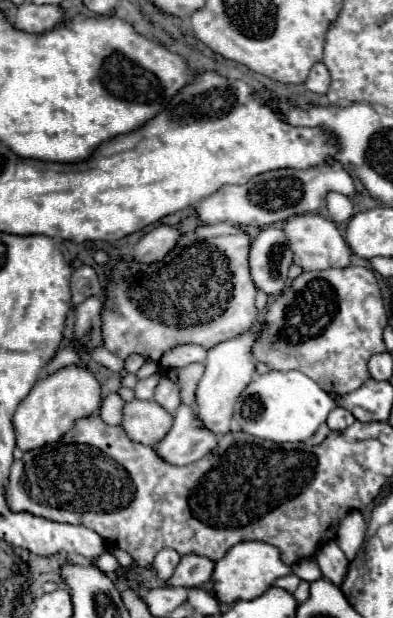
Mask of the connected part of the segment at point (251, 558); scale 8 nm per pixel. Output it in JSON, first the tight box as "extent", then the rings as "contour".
{"extent":[212,542,292,602],"contour":[[[242,542],[230,548],[222,560],[216,562],[212,584],[220,602],[236,602],[236,600],[254,600],[262,596],[278,578],[288,576],[292,572],[280,558],[280,550],[266,542]]]}

